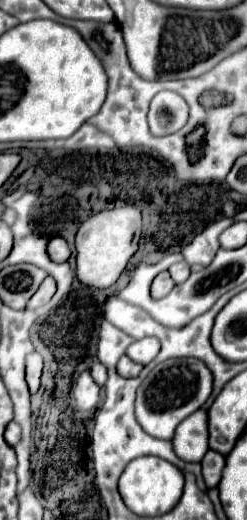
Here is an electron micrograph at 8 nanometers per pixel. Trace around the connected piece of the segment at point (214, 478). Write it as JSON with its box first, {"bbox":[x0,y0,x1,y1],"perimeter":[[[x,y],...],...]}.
{"bbox":[201,452,225,488],"perimeter":[[[207,452],[201,460],[201,468],[203,468],[203,480],[207,484],[207,488],[215,488],[221,480],[221,470],[225,466],[225,458],[219,452]]]}

